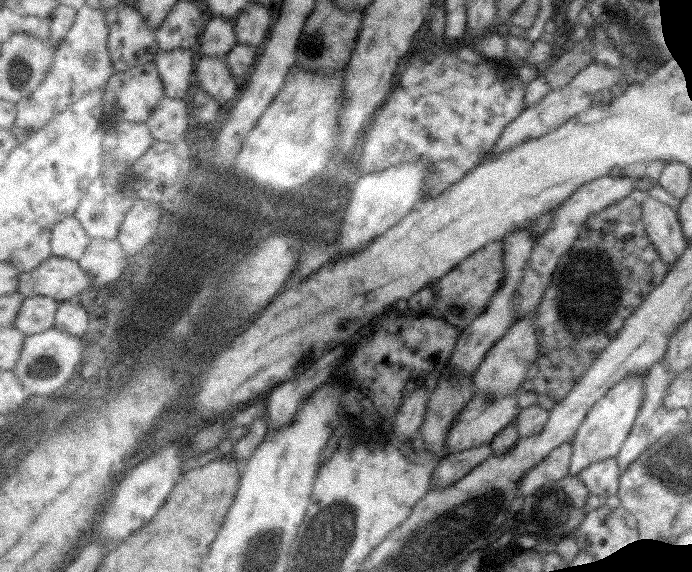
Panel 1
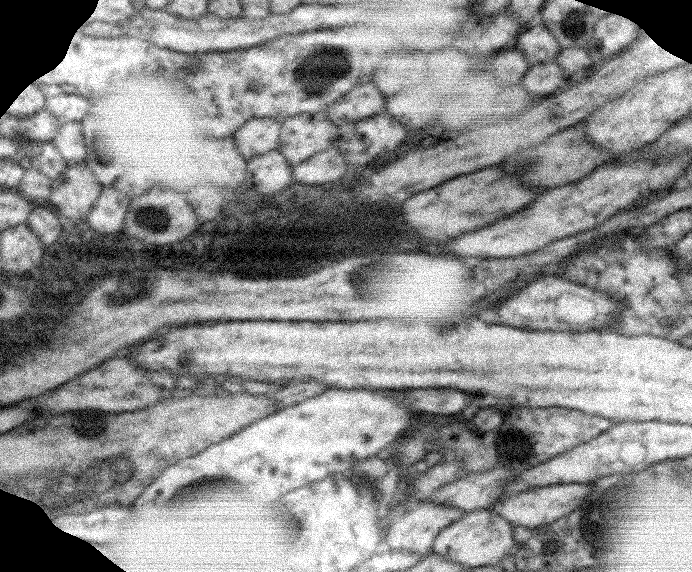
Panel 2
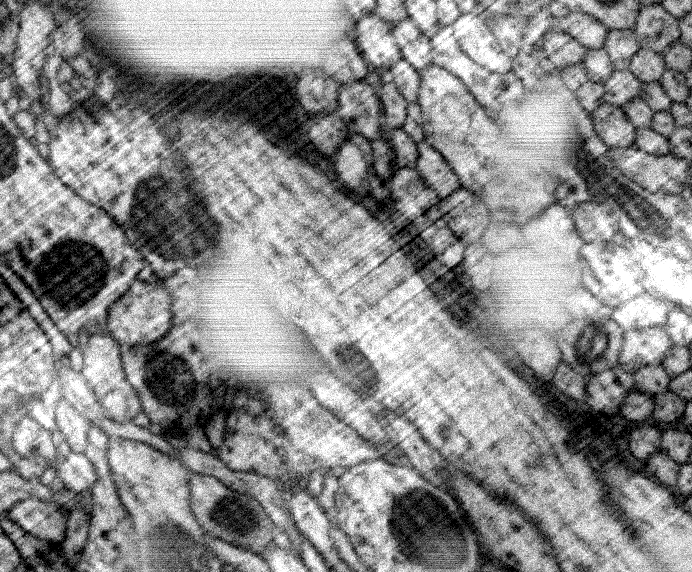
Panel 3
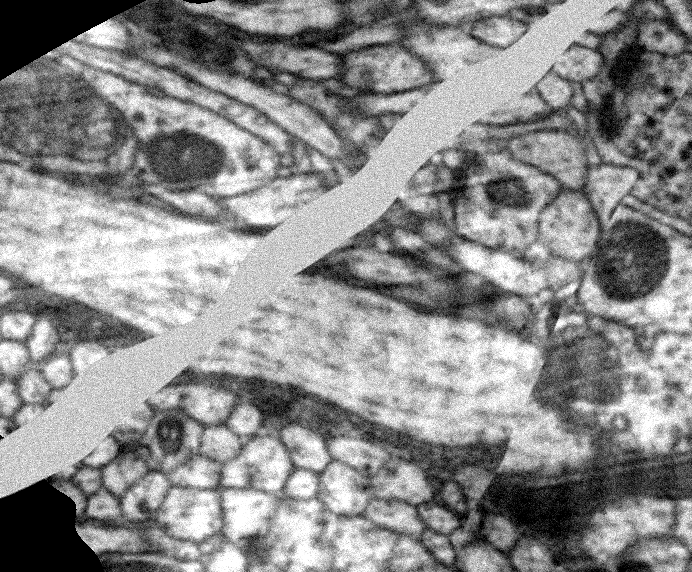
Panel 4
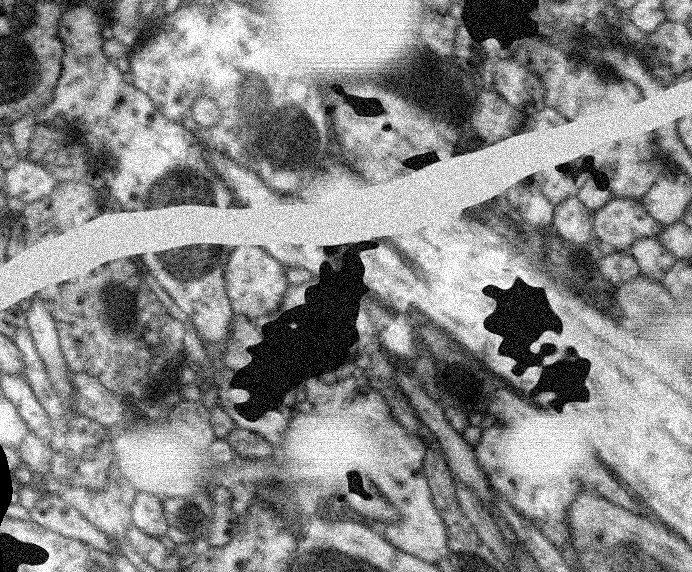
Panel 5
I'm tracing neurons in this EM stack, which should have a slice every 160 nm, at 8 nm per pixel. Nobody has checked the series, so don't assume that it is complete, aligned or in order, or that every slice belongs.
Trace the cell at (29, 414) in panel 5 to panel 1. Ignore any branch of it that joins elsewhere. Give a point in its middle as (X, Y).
(682, 394)

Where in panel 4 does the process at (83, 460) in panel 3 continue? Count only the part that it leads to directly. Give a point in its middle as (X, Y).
(503, 30)

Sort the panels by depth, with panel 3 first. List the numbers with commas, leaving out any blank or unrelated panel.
3, 4, 5, 1, 2

